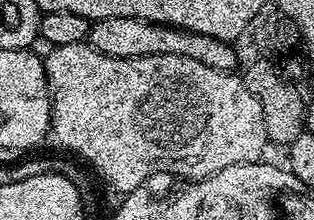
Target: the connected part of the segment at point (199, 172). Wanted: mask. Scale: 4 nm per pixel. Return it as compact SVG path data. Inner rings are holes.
M87 41L54 46L47 52L49 53L48 58L46 54L43 64L44 70L48 73L48 88L52 95L51 137L53 139L56 137L57 144L64 149L61 151L67 152L77 159L85 158L85 160L80 160L87 163L97 175L100 173L120 193L120 196L127 196L132 191L141 189L145 185L144 181L154 177L155 174L177 174L180 178L188 178L184 180L199 180L209 178L212 174L217 174L222 168L233 167L234 164L261 161L265 155L263 152L264 148L268 146L268 141L262 106L258 102L258 98L246 88L243 77L237 73L218 68L206 68L206 64L198 64L198 60L190 60L186 56L178 56L177 54L115 58L98 52L93 46L88 45Z

